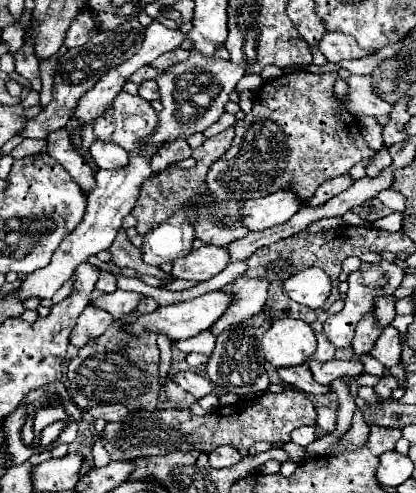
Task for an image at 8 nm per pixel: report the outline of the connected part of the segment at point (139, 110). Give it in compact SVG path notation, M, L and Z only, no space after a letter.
M119 91L111 107L95 119L95 135L101 141L117 143L131 153L131 147L135 147L139 139L151 135L157 121L157 113L149 101Z

